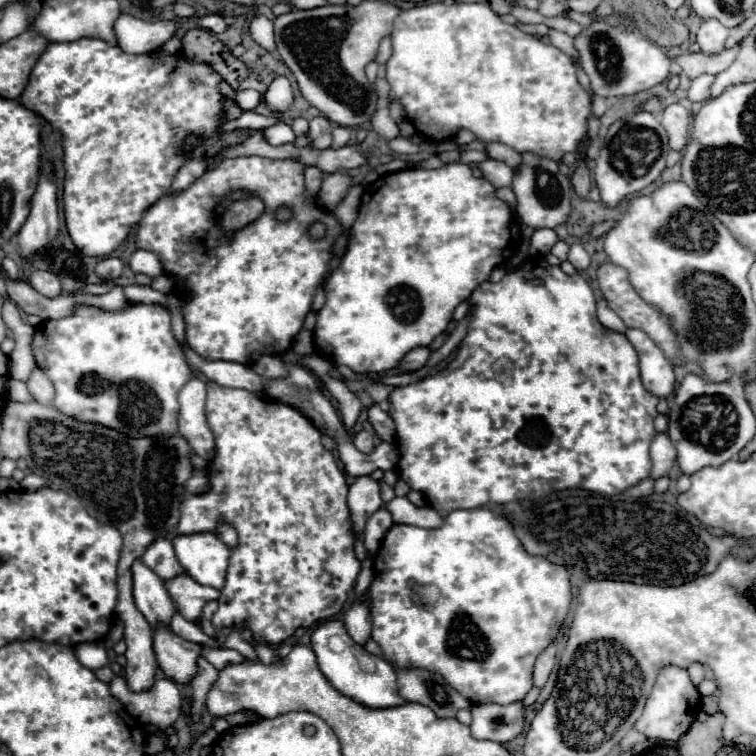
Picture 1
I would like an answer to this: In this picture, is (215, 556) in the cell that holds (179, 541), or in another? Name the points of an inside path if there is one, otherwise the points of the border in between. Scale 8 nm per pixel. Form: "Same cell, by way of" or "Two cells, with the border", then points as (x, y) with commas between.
Same cell, by way of (197, 553)

